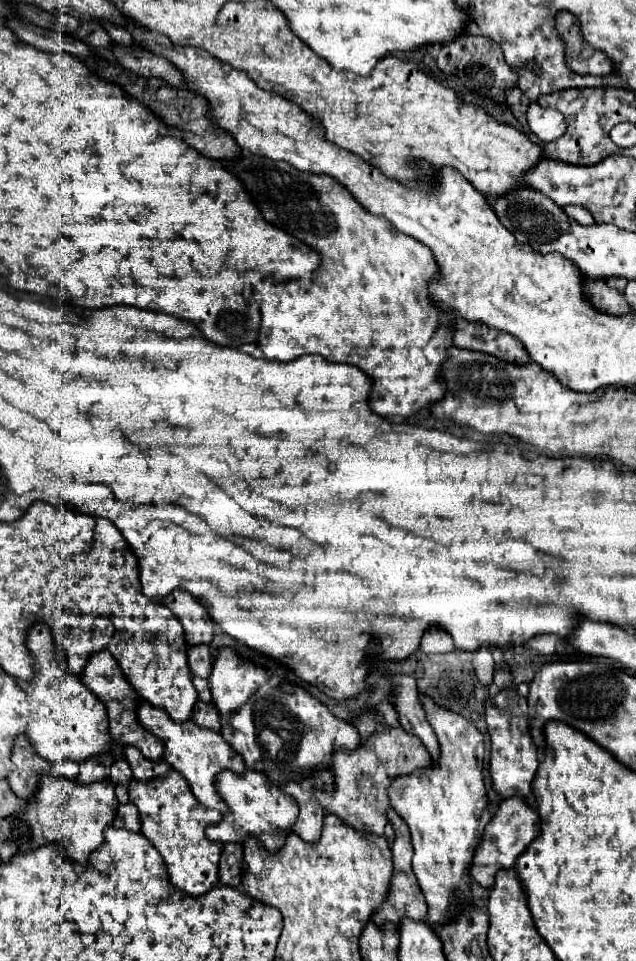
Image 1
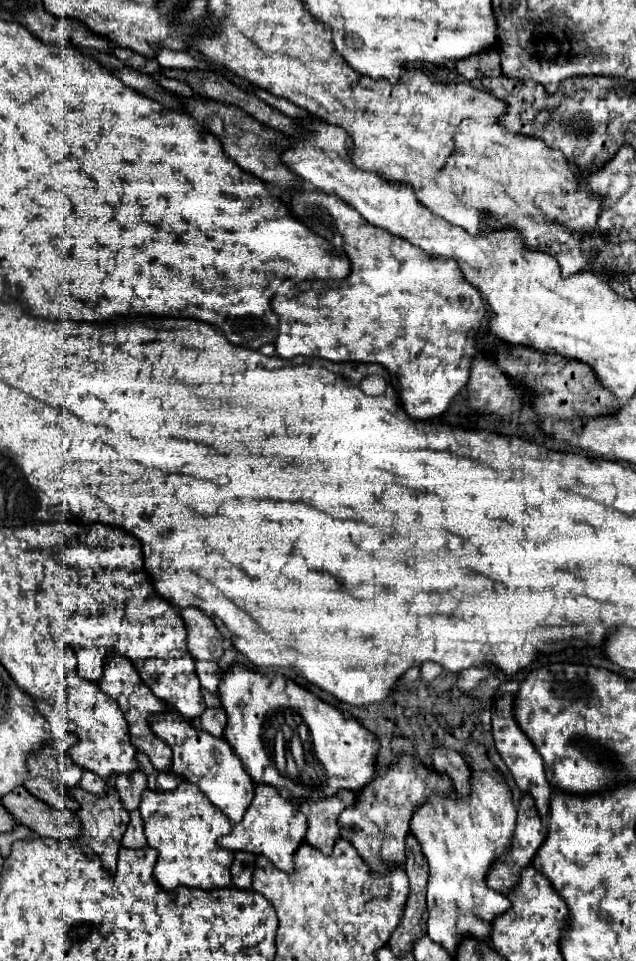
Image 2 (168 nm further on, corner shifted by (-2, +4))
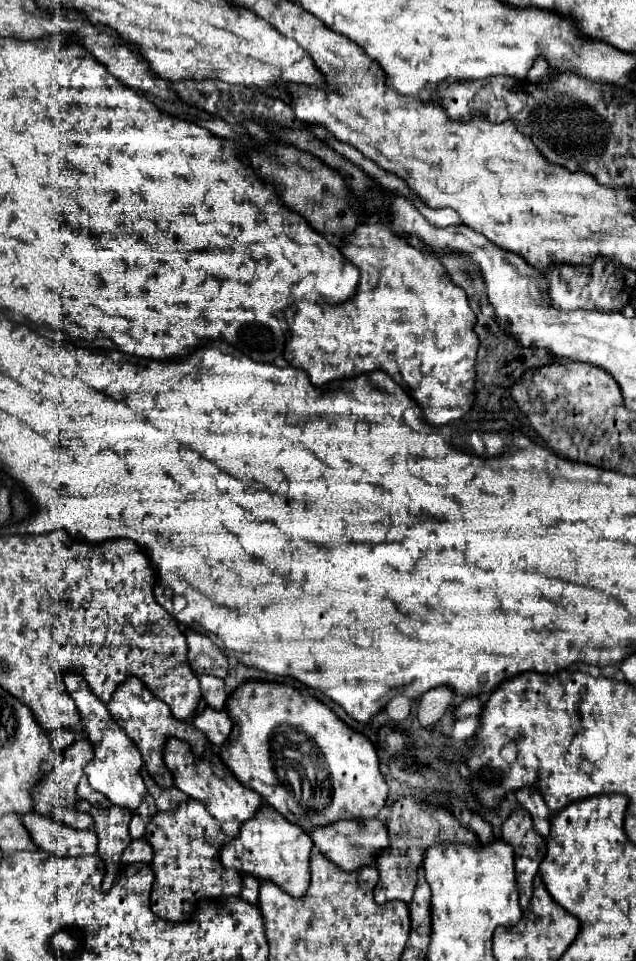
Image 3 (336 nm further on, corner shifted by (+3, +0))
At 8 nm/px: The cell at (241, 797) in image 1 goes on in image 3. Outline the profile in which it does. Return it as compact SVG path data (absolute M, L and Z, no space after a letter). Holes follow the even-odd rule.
M261 806L251 820L243 822L239 836L219 850L219 856L225 868L253 874L259 880L271 880L291 896L299 898L309 886L311 850L313 842L309 834L303 832L303 828L287 822L285 816L279 816L279 812L275 812L275 808Z

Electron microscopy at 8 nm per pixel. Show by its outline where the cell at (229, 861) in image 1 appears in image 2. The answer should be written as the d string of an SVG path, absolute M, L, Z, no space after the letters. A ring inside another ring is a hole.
M246 852L236 854L234 864L232 864L232 884L236 888L250 890L252 888L252 872L254 872L254 866L256 866L256 856L246 854Z

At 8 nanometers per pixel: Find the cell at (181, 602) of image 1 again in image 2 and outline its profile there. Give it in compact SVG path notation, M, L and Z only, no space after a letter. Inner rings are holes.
M196 608L182 610L182 618L188 630L188 652L192 658L216 662L224 654L224 638L212 620Z

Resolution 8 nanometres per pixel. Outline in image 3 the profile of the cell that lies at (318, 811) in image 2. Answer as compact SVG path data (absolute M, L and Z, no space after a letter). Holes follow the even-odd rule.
M371 818L371 820L337 820L335 824L325 824L323 828L311 828L309 836L323 856L327 856L337 868L343 868L347 872L353 872L361 866L373 864L377 852L389 846L387 828L377 818Z

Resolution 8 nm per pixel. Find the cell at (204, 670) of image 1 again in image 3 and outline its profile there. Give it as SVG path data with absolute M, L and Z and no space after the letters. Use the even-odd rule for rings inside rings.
M199 676L199 684L201 684L201 694L207 706L215 710L223 710L227 702L227 690L223 680L215 680L215 676Z

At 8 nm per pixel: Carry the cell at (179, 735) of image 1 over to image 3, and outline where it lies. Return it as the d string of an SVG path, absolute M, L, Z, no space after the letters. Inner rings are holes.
M171 738L165 744L163 756L165 756L167 768L171 770L171 774L175 778L175 786L179 790L183 790L187 796L201 800L207 806L207 810L211 812L211 816L215 816L219 820L223 832L229 838L239 836L241 824L245 820L249 820L257 812L257 808L261 806L261 802L263 802L261 796L255 790L239 784L239 780L235 780L233 772L219 760L219 754L215 752L215 748L211 744L207 744L205 752L199 756L193 752L191 744Z

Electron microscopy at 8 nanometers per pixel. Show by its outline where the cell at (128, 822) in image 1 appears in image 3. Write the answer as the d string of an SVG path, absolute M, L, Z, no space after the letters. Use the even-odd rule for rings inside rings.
M139 838L139 840L133 840L125 850L123 850L123 856L121 860L125 864L131 864L131 862L151 862L153 858L153 848L147 844L145 838Z

